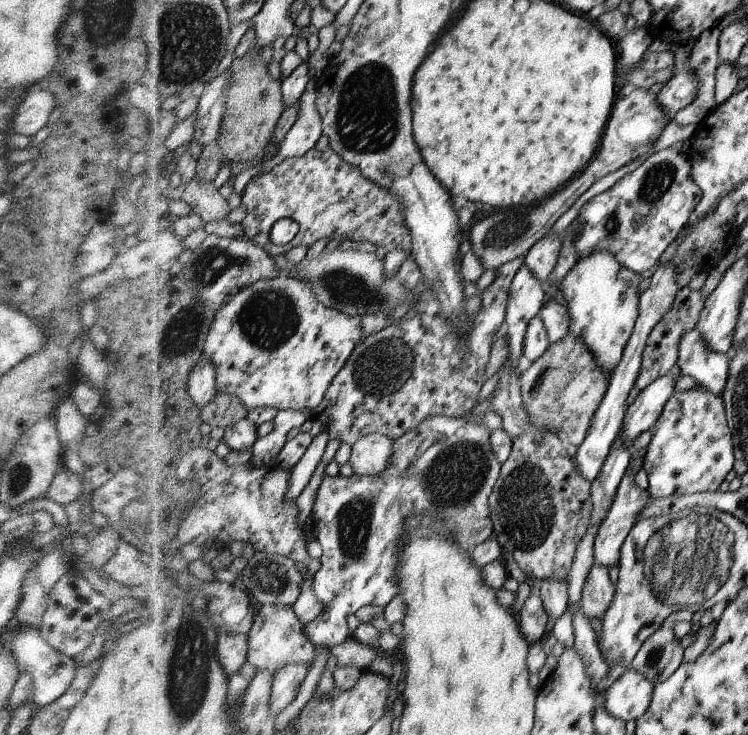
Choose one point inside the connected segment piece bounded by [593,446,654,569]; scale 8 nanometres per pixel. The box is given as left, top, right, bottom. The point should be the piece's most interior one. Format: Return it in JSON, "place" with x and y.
{"place":[629,498]}

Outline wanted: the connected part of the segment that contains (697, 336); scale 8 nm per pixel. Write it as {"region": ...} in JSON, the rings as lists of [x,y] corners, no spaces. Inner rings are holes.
{"region":[[[694,327],[679,338],[677,355],[676,366],[682,375],[692,376],[698,386],[721,396],[729,380],[730,358],[726,354],[710,348],[704,334]]]}

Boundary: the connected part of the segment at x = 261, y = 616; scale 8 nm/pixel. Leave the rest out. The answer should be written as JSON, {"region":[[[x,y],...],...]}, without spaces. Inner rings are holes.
{"region":[[[264,605],[255,616],[253,629],[249,632],[249,662],[258,670],[271,670],[278,672],[288,663],[308,663],[311,667],[316,660],[315,642],[308,636],[305,624],[300,620],[295,605]]]}

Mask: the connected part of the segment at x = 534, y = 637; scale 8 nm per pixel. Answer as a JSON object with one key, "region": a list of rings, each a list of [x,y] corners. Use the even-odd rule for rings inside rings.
{"region":[[[538,594],[529,596],[518,613],[521,634],[530,644],[540,641],[546,632],[548,620],[546,609]]]}

